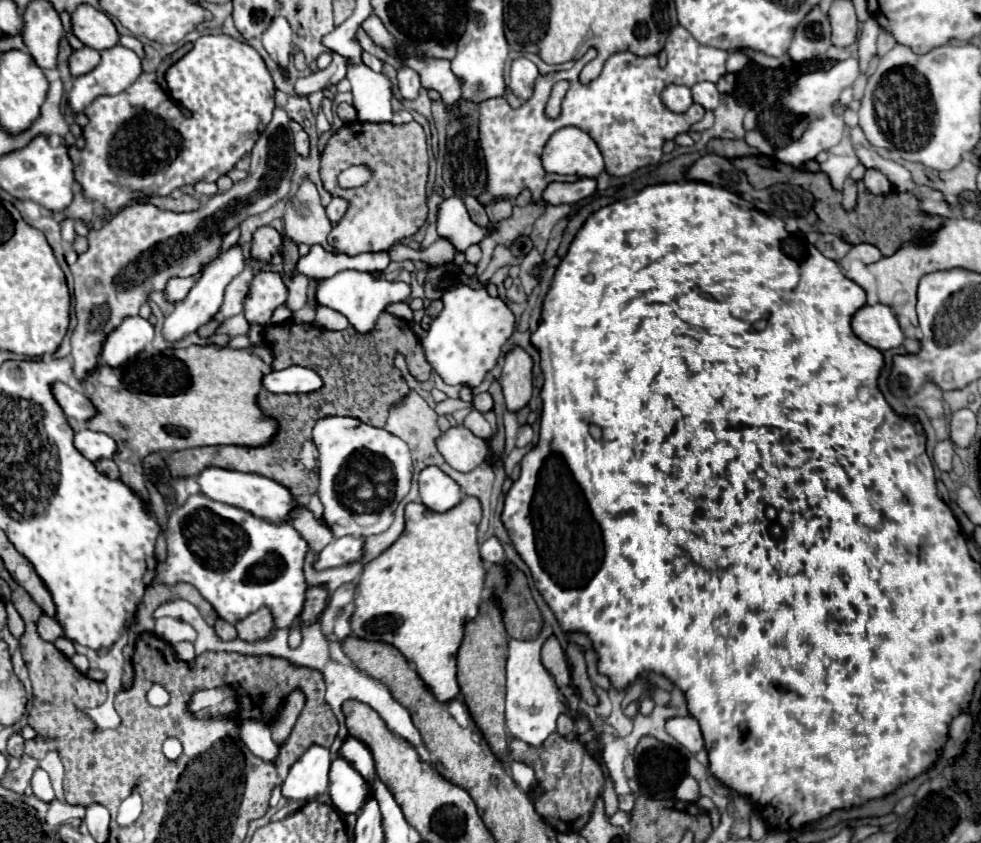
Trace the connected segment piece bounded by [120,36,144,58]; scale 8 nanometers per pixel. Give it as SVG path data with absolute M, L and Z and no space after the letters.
M122 36L120 44L126 46L126 48L130 48L130 50L134 50L140 58L144 58L144 46L142 46L142 42L138 38L134 38L134 36Z

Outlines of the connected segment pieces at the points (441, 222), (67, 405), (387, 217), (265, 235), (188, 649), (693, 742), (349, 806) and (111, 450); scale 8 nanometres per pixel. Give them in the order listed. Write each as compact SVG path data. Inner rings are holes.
M450 196L438 204L436 230L440 238L446 238L456 252L464 252L468 246L478 244L486 236L486 228L476 226L458 196Z
M56 382L52 386L52 392L54 392L54 396L56 396L56 400L62 406L66 416L76 418L78 422L88 422L90 418L96 416L94 404L90 402L90 398L82 390L74 390L68 384Z
M350 122L342 126L338 132L332 134L330 142L326 144L322 156L320 156L320 178L324 188L338 198L348 200L348 210L342 216L338 224L334 224L332 232L328 234L328 244L342 254L358 256L362 252L384 252L390 250L392 244L410 238L428 216L426 206L426 178L428 178L428 152L426 152L426 138L424 130L418 122L394 126L394 124L366 124L366 122ZM364 164L372 172L372 178L362 184L360 188L352 190L340 190L338 186L338 174L346 170L348 166Z
M262 226L254 232L252 240L252 258L260 262L268 262L282 248L282 236L272 226Z
M188 642L174 644L174 646L172 646L172 650L174 650L176 658L180 658L180 660L184 660L184 662L194 660L194 646L192 646L192 644L188 644Z
M688 716L688 718L670 718L668 724L666 724L666 730L672 738L676 738L682 746L686 746L692 754L696 754L704 748L704 738L702 738L700 726L692 716Z
M336 758L330 768L330 798L342 814L356 814L368 802L372 788L344 758Z
M94 430L78 432L74 436L74 446L90 462L96 462L100 458L112 458L116 454L116 442L110 436Z

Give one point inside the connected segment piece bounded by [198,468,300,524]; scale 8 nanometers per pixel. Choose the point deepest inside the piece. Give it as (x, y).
(265, 498)

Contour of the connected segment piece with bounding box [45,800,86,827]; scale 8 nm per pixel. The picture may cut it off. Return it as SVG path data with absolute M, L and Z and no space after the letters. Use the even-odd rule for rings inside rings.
M58 800L50 802L50 810L45 821L52 827L57 827L70 820L70 818L84 818L86 810L82 806L70 806L70 804L62 804Z

